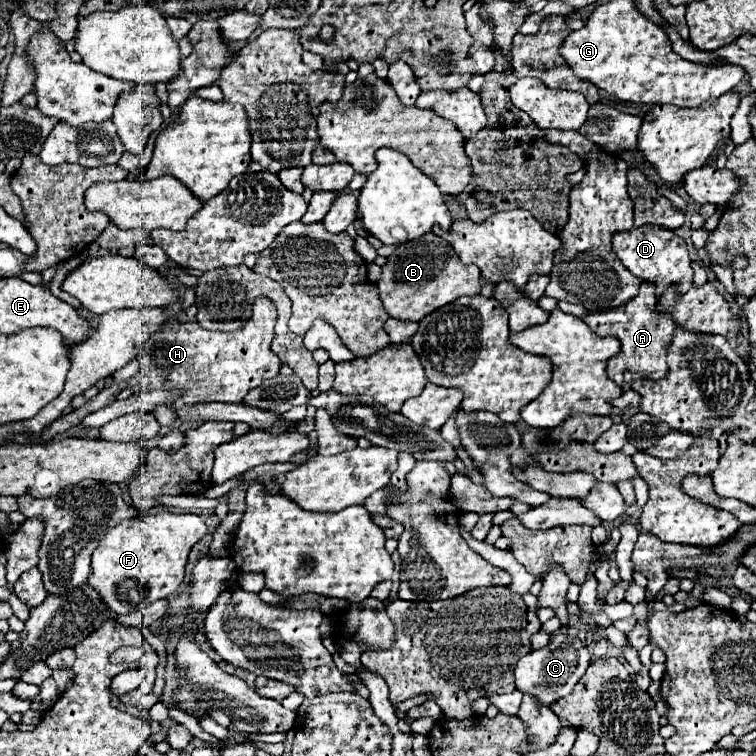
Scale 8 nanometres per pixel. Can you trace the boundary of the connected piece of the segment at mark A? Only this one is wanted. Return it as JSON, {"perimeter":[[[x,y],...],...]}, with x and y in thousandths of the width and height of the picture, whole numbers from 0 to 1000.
{"perimeter":[[[852,373],[847,378],[847,386],[841,394],[836,394],[831,402],[820,405],[817,410],[810,410],[807,415],[770,415],[770,405],[765,402],[754,402],[754,399],[738,399],[738,405],[746,413],[754,413],[757,418],[765,418],[770,423],[775,423],[780,429],[780,434],[791,442],[791,444],[812,444],[820,450],[823,463],[820,468],[815,468],[812,474],[804,476],[802,484],[802,495],[810,505],[815,505],[817,511],[825,511],[825,492],[836,492],[839,500],[860,500],[865,505],[881,500],[884,495],[884,481],[881,481],[881,466],[884,458],[889,455],[889,444],[892,444],[892,426],[886,426],[886,418],[876,415],[868,410],[870,394],[865,389],[865,378],[860,378],[857,373]]]}

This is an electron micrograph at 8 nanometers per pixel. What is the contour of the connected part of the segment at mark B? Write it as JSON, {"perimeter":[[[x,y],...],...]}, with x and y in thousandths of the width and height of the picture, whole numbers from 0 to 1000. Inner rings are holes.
{"perimeter":[[[566,307],[553,317],[529,323],[505,352],[505,365],[497,373],[503,397],[511,413],[526,423],[553,426],[587,402],[601,399],[608,392],[635,389],[635,357],[632,352],[614,352],[601,328],[582,312]]]}

